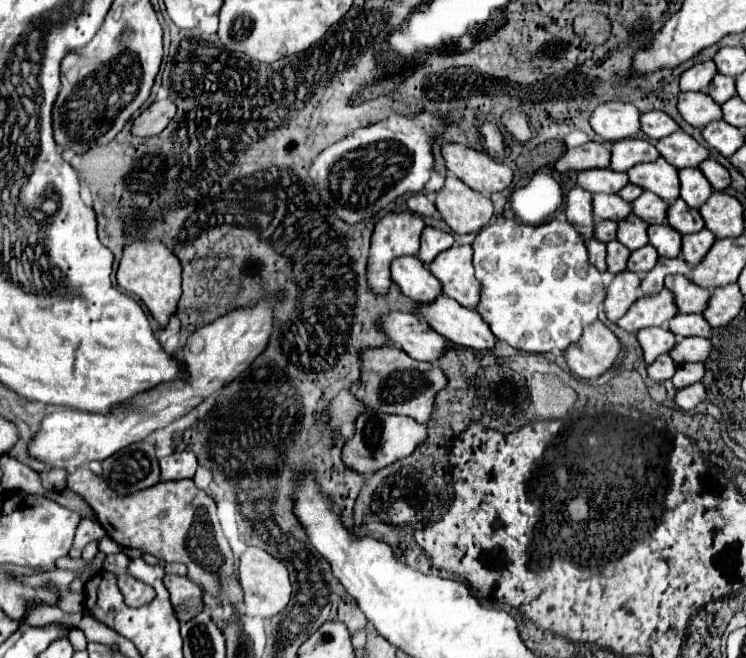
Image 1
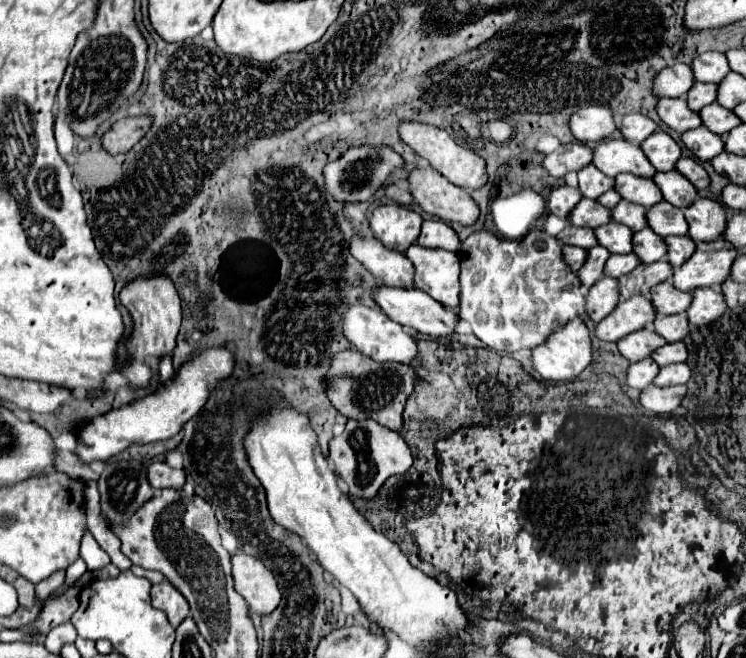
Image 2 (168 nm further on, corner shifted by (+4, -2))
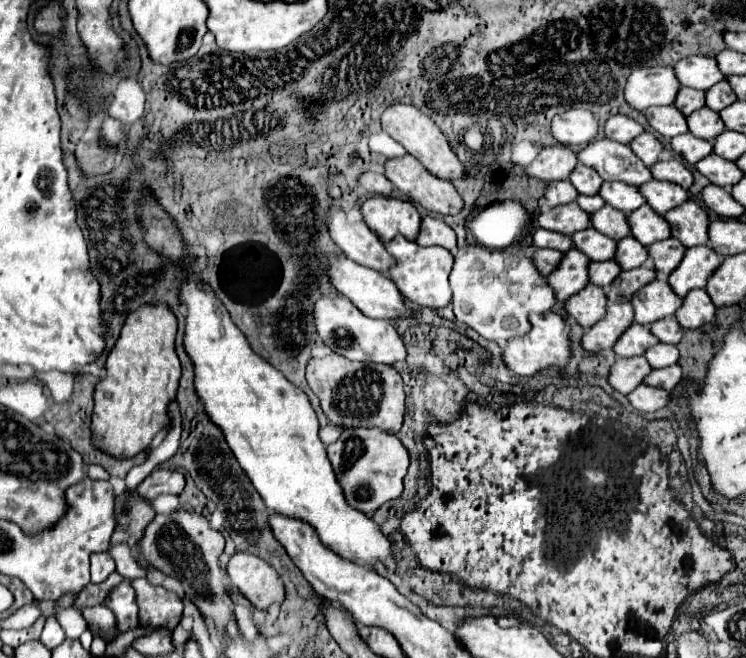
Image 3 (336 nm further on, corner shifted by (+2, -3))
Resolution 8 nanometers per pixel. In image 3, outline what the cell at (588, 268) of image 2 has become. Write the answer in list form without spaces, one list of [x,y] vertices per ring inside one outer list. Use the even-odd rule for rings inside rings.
[[[567,250],[563,254],[563,264],[559,264],[559,268],[547,276],[547,282],[551,288],[555,288],[559,302],[565,302],[569,296],[587,286],[587,266],[587,256],[583,256],[579,250]]]

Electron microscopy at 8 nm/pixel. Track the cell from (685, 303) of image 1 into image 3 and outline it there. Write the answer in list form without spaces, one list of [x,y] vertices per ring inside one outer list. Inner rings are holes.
[[[653,280],[651,284],[645,284],[639,288],[639,292],[635,292],[635,298],[631,298],[635,322],[639,324],[653,324],[655,320],[673,316],[681,302],[683,300],[665,280]]]

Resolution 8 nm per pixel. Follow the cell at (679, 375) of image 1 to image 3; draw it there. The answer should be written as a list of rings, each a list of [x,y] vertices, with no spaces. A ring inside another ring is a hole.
[[[675,364],[675,366],[669,366],[669,368],[651,370],[651,372],[645,376],[643,382],[645,382],[647,386],[659,386],[659,388],[665,388],[665,390],[673,390],[679,380],[681,380],[681,368]]]

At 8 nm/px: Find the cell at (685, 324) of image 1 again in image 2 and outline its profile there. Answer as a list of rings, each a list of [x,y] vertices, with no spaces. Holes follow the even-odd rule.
[[[679,313],[679,315],[659,315],[655,319],[655,331],[665,337],[667,341],[681,341],[685,339],[685,335],[689,333],[689,321],[687,315]]]

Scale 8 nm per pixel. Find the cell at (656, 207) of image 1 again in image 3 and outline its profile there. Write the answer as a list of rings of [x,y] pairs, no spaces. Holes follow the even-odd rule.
[[[603,206],[591,214],[591,226],[613,240],[621,240],[629,236],[627,216],[621,210],[615,210],[609,206]]]

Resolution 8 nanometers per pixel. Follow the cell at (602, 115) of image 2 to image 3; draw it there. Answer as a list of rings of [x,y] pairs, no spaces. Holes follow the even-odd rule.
[[[568,108],[551,120],[551,136],[563,146],[585,146],[589,144],[599,130],[595,116],[589,110]]]

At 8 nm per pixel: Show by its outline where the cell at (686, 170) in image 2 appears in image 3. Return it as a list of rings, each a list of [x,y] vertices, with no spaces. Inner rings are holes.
[[[669,160],[669,162],[655,162],[653,166],[649,166],[651,176],[655,180],[663,180],[663,182],[673,182],[681,188],[689,188],[693,184],[693,174],[687,170],[687,166],[683,162],[677,160]]]

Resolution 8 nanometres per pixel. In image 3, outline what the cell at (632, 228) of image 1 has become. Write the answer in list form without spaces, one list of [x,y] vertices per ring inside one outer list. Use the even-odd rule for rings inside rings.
[[[585,228],[575,234],[571,234],[571,240],[575,242],[575,250],[583,252],[589,260],[611,260],[615,256],[615,240],[607,238],[605,234],[597,232],[595,228]]]

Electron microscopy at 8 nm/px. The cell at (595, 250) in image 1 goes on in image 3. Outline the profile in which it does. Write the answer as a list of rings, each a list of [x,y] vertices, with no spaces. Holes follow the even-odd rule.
[[[543,248],[543,250],[533,252],[531,258],[533,258],[535,268],[539,268],[539,272],[543,272],[543,276],[547,276],[557,268],[557,264],[561,260],[561,252],[551,250],[551,248]]]

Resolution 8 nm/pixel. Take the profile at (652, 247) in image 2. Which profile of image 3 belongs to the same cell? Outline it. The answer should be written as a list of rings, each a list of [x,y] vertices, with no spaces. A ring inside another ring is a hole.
[[[631,236],[623,238],[617,242],[617,250],[615,250],[615,262],[623,268],[623,270],[631,270],[637,266],[647,264],[649,256],[647,256],[647,248],[641,246],[637,240],[631,240]]]

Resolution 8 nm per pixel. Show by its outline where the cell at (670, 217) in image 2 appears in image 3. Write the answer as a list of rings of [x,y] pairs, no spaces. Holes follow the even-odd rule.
[[[647,204],[627,214],[627,224],[631,224],[631,234],[643,246],[651,246],[657,240],[665,240],[671,236],[671,228],[667,226],[665,218],[655,214]]]

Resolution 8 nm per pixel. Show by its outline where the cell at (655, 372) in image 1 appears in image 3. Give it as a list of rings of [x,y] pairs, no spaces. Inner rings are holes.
[[[635,356],[635,358],[617,358],[615,364],[609,370],[609,384],[621,392],[627,394],[633,388],[637,388],[643,378],[651,372],[651,366],[647,364],[645,356]]]

